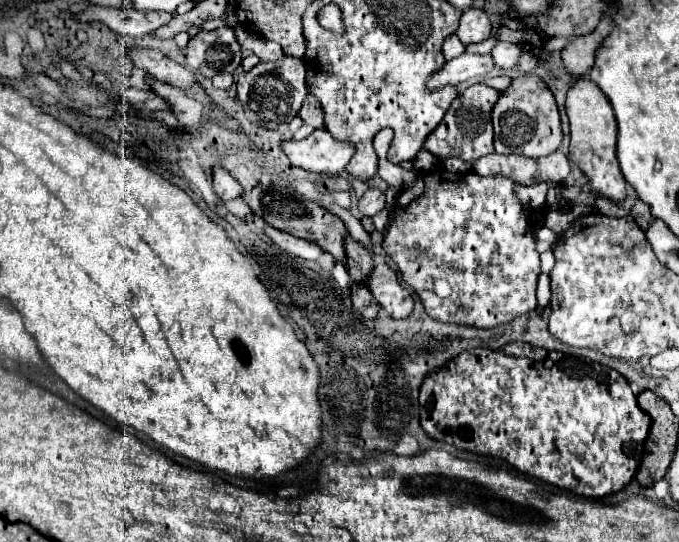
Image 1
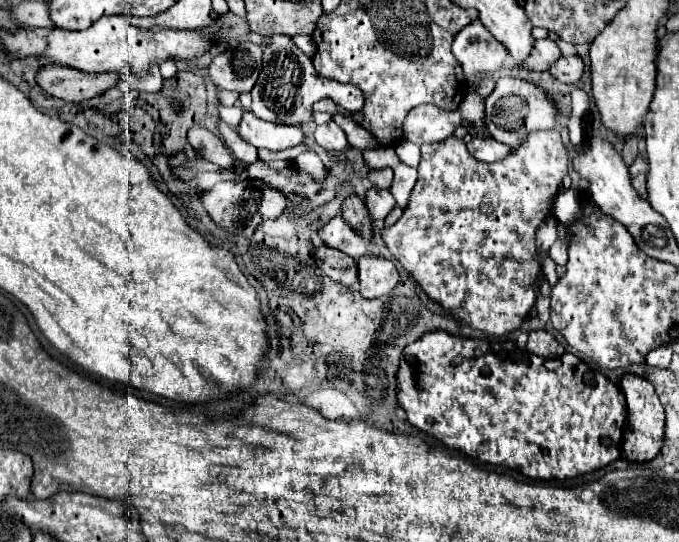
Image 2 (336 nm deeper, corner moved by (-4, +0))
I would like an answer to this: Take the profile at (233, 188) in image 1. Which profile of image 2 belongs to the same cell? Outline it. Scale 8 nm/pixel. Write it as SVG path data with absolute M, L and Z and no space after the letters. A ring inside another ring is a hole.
M191 127L189 135L187 135L191 147L207 161L219 165L221 169L233 169L235 161L231 151L205 127Z

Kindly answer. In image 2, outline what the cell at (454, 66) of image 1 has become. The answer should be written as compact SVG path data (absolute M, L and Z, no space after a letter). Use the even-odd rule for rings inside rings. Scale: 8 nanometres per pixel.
M541 39L541 41L535 41L529 57L519 67L529 69L529 71L547 71L549 65L553 61L557 61L557 57L561 57L561 53L559 53L555 41Z

